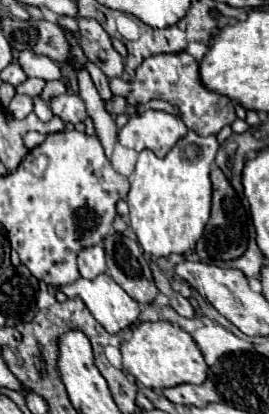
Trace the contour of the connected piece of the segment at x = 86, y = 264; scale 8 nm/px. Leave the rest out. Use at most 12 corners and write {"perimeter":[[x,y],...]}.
{"perimeter":[[102,246],[84,248],[78,256],[80,276],[94,280],[106,272]]}

